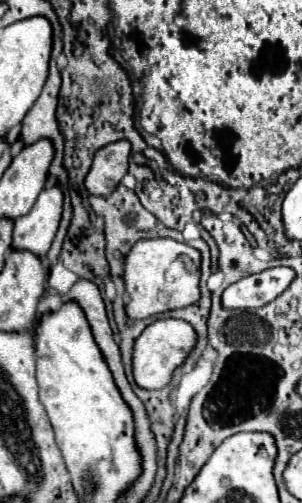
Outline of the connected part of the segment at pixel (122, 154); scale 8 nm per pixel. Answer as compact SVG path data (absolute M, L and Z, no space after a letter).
M116 141L96 151L92 167L84 179L86 191L90 195L112 193L128 171L128 155L130 155L128 141Z

